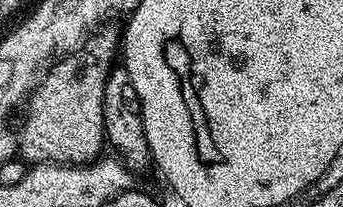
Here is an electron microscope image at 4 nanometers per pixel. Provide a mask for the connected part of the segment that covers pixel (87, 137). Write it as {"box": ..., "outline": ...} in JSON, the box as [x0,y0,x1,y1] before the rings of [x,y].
{"box":[18,26,117,166],"outline":[[[104,26],[93,32],[75,52],[57,59],[43,73],[26,101],[28,113],[24,116],[24,129],[18,132],[19,159],[32,166],[87,166],[101,155],[100,147],[106,144],[102,98],[115,56],[117,59],[117,33],[115,36],[108,26]]]}

